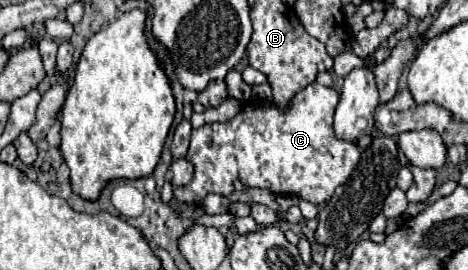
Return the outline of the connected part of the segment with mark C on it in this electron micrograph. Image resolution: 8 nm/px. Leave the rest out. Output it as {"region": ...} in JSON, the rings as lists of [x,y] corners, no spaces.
{"region":[[[317,82],[309,84],[301,92],[295,94],[287,112],[279,110],[275,104],[257,104],[249,102],[243,110],[229,122],[213,122],[195,128],[191,134],[191,146],[187,152],[187,160],[195,164],[195,176],[187,186],[173,188],[175,200],[185,204],[199,206],[205,194],[231,194],[235,190],[235,180],[239,180],[247,188],[265,188],[273,194],[281,196],[297,196],[309,200],[313,204],[323,204],[329,200],[337,186],[341,186],[357,166],[361,158],[361,148],[353,142],[345,142],[335,138],[333,134],[333,112],[339,102],[339,92],[335,88],[319,86]]]}

